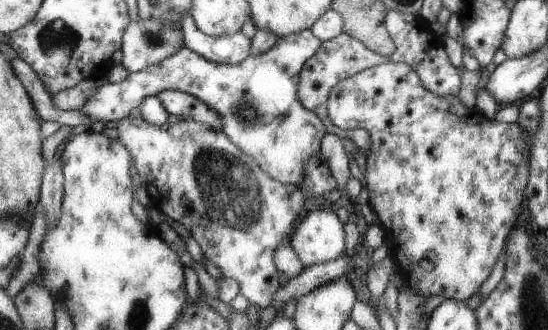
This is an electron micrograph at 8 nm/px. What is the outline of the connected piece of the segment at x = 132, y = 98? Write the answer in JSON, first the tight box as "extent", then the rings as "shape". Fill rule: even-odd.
{"extent":[79,29,328,186],"shape":[[[305,29],[279,37],[266,53],[249,55],[236,65],[208,61],[182,47],[145,70],[129,73],[121,82],[99,87],[79,111],[94,122],[104,121],[111,126],[128,117],[130,111],[140,107],[148,97],[164,90],[192,94],[223,117],[222,131],[245,154],[255,158],[269,175],[285,184],[299,186],[307,179],[307,161],[319,152],[320,141],[328,133],[319,114],[304,106],[298,96],[299,73],[322,44],[311,29]]]}

